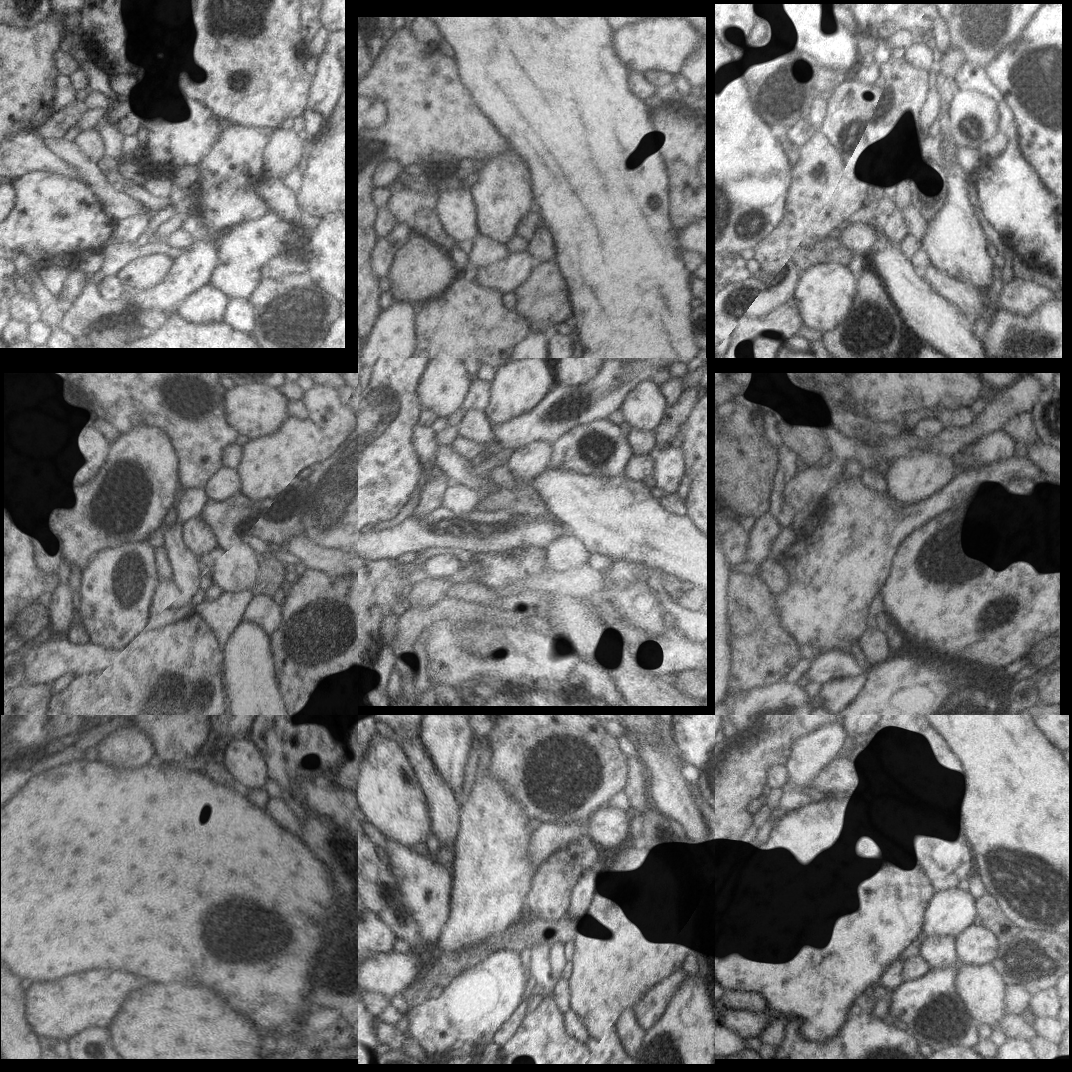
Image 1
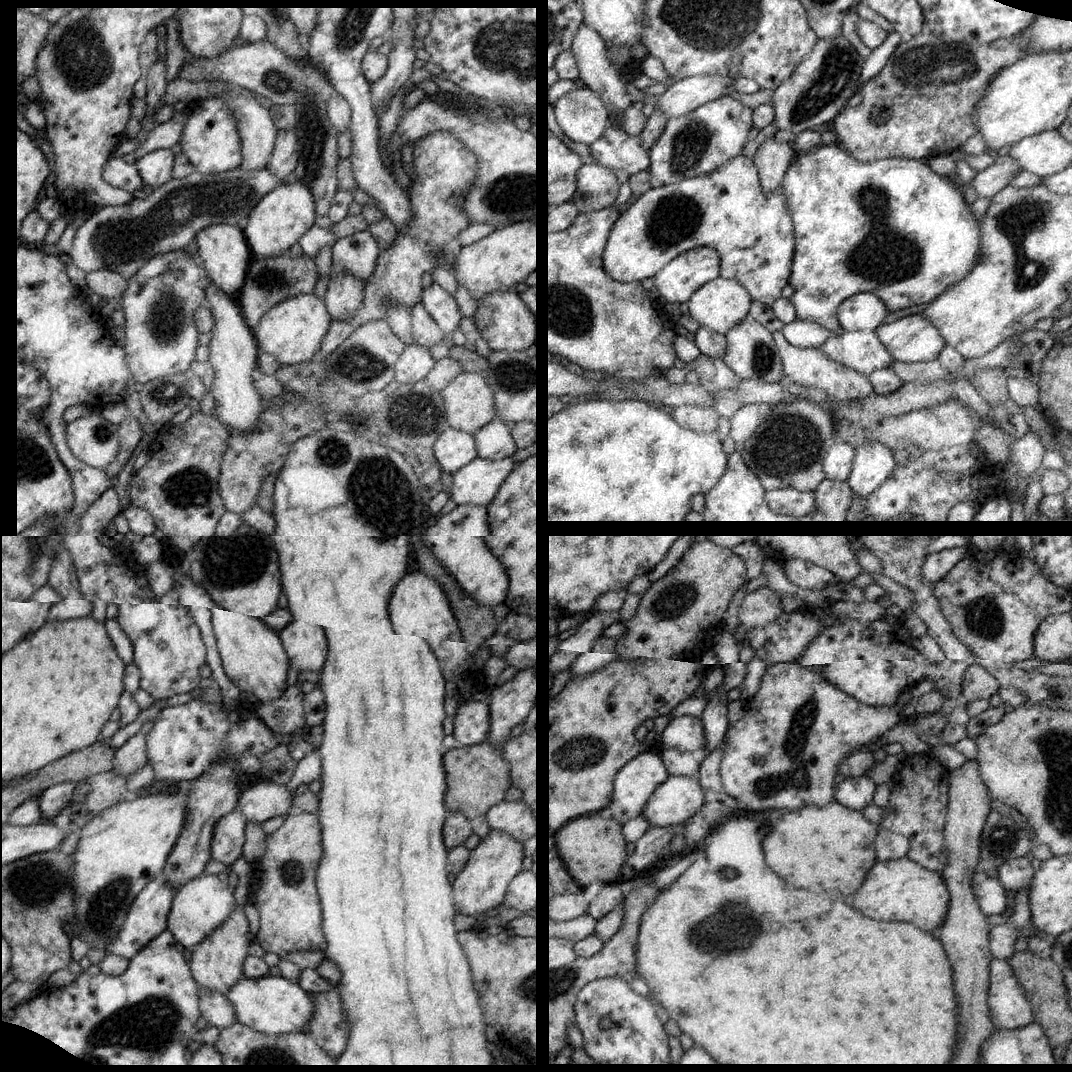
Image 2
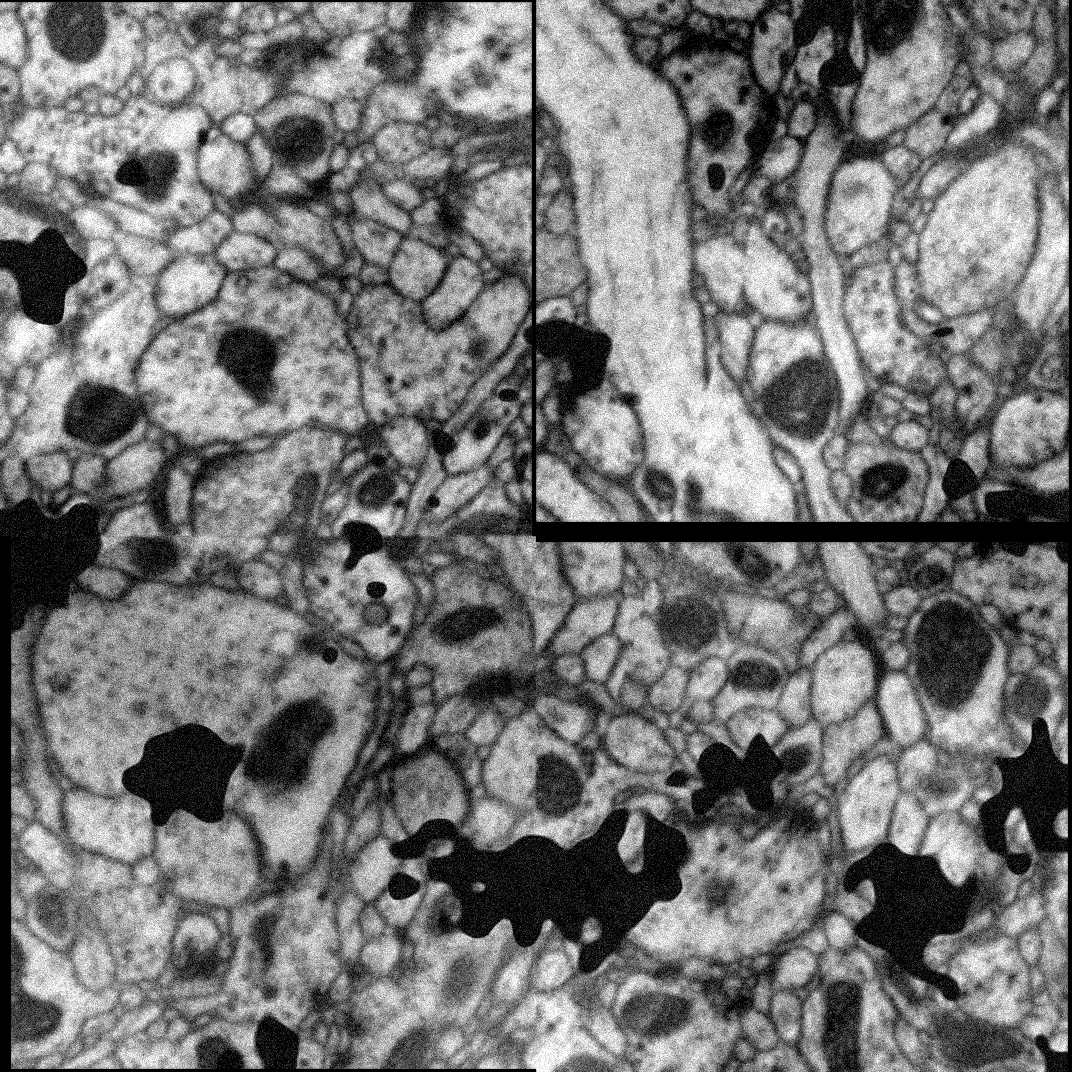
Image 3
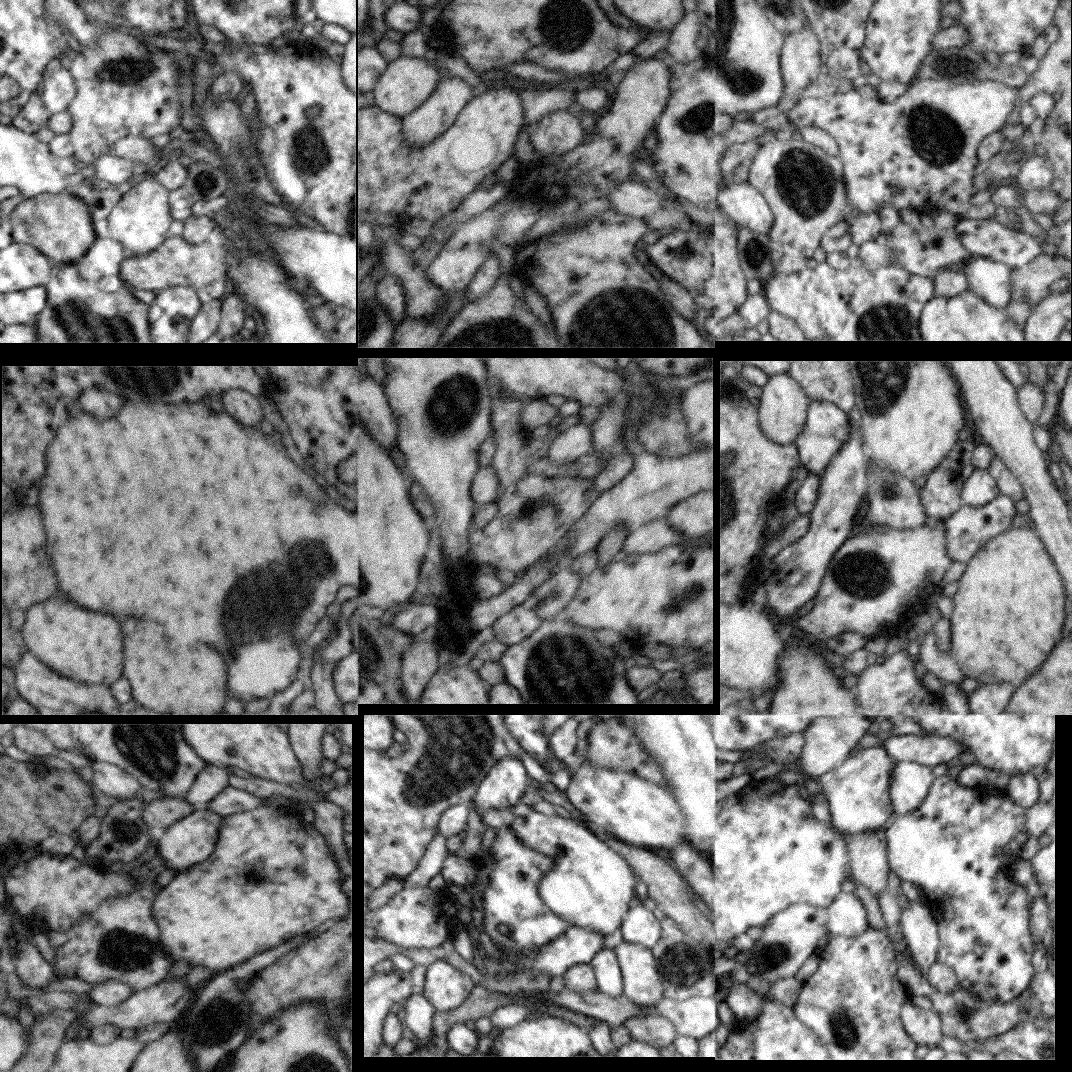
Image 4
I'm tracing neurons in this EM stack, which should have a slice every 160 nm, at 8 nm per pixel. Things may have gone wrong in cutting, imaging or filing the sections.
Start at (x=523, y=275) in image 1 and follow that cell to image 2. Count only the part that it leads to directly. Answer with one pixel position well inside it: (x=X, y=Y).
(x=512, y=816)

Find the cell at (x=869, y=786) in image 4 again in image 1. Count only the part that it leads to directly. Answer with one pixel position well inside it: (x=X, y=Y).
(x=518, y=388)

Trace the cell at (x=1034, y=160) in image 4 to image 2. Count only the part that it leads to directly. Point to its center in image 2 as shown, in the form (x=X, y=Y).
(x=755, y=609)

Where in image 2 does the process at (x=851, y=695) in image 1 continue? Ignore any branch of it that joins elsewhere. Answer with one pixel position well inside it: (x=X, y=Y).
(x=1044, y=153)

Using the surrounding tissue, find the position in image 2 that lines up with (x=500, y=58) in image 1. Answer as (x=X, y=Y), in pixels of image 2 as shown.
(x=451, y=1028)

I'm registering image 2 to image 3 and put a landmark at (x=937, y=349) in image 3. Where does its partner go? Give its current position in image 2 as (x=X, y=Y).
(x=87, y=585)

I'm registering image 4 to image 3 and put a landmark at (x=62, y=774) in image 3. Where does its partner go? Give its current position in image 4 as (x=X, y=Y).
(x=49, y=594)

